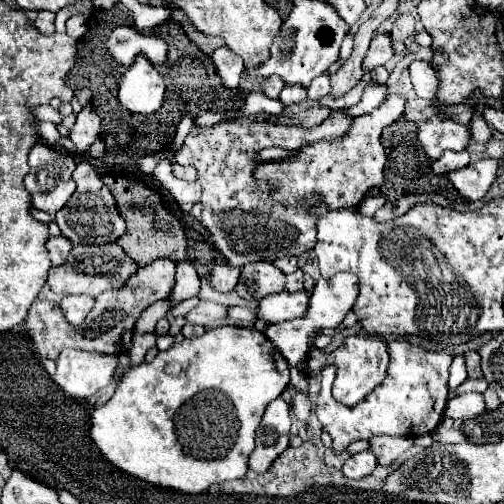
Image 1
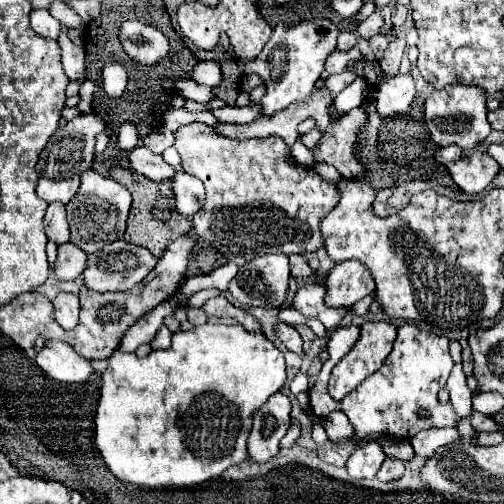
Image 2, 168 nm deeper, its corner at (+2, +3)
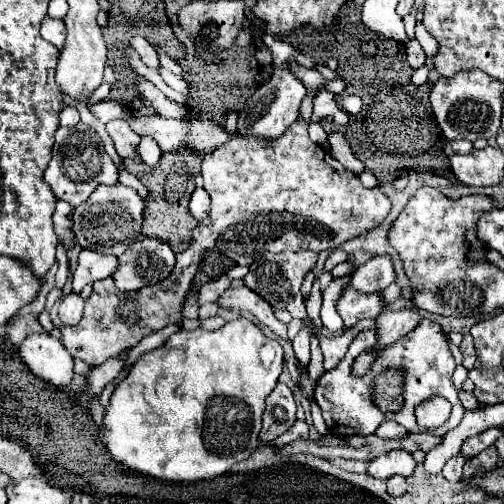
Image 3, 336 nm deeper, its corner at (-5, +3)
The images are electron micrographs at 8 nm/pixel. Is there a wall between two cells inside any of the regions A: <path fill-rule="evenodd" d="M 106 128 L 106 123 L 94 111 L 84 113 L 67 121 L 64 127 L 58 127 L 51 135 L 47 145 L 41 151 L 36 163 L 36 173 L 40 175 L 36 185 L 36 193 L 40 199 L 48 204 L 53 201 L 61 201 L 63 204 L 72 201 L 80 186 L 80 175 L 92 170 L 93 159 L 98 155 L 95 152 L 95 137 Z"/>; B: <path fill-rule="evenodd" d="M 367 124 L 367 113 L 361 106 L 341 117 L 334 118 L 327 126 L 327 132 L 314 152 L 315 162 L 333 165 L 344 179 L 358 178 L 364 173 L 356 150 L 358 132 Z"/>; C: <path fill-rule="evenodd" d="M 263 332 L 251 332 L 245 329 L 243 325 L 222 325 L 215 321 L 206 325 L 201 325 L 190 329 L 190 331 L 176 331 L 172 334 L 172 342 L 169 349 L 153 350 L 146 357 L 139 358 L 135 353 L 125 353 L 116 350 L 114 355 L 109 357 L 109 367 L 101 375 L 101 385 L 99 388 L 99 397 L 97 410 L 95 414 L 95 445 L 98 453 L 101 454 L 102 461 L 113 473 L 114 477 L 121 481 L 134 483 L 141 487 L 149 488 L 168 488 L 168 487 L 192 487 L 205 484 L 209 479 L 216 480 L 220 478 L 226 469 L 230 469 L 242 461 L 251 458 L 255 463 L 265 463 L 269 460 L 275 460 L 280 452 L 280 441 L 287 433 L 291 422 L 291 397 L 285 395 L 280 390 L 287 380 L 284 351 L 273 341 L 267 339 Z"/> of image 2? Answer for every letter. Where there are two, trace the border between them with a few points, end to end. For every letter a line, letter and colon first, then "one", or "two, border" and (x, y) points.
A: one
B: one
C: two, border (279, 390), (274, 392), (252, 415), (251, 427), (247, 437), (247, 453), (249, 457)

